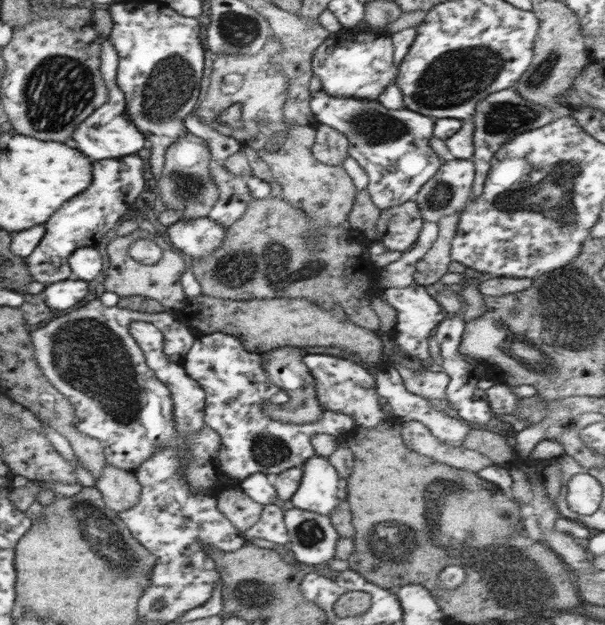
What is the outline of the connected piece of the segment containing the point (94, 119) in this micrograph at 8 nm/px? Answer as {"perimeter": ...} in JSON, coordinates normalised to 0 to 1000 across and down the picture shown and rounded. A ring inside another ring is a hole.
{"perimeter":[[[175,61],[165,69],[164,91],[167,115],[172,134],[180,150],[175,160],[155,176],[142,192],[136,192],[126,208],[119,211],[119,224],[126,227],[126,240],[132,240],[139,250],[145,253],[200,253],[213,246],[223,246],[235,234],[238,234],[236,214],[218,198],[218,194],[208,189],[207,160],[202,146],[190,133],[190,112],[195,101],[192,82],[183,75],[180,64]]]}

